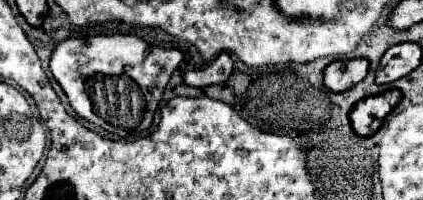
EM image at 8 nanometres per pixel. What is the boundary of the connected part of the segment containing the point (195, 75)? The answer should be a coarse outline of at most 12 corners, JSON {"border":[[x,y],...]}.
{"border":[[221,53],[202,70],[184,74],[188,86],[224,82],[233,72],[230,54]]}

